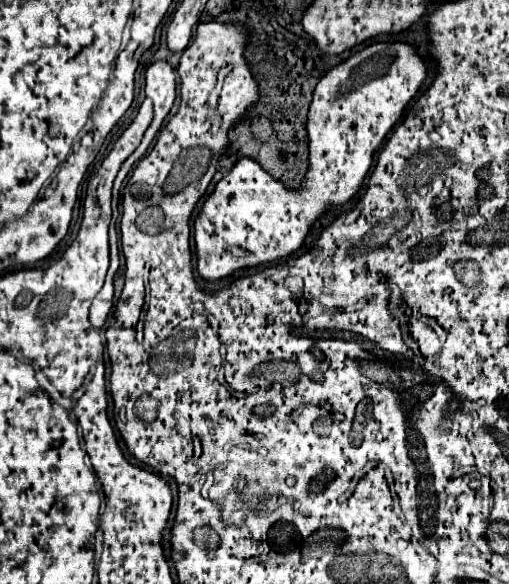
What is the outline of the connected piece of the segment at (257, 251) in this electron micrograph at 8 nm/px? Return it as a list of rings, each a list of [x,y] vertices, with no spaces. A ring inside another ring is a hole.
[[[376,42],[356,52],[348,60],[328,70],[314,88],[312,102],[306,118],[308,134],[308,170],[298,188],[288,188],[274,176],[270,176],[256,160],[238,158],[232,170],[216,184],[212,194],[206,196],[192,227],[196,245],[196,270],[206,282],[216,282],[232,276],[238,270],[254,268],[258,264],[270,264],[290,258],[298,252],[314,226],[330,208],[350,202],[372,166],[372,156],[402,118],[406,104],[416,96],[420,86],[428,78],[428,62],[406,42]]]

